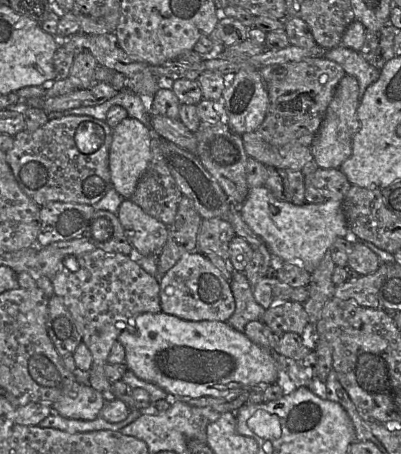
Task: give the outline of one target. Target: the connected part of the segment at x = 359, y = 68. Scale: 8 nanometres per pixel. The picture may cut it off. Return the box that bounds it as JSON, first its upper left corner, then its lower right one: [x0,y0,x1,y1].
[323,45,380,101]

